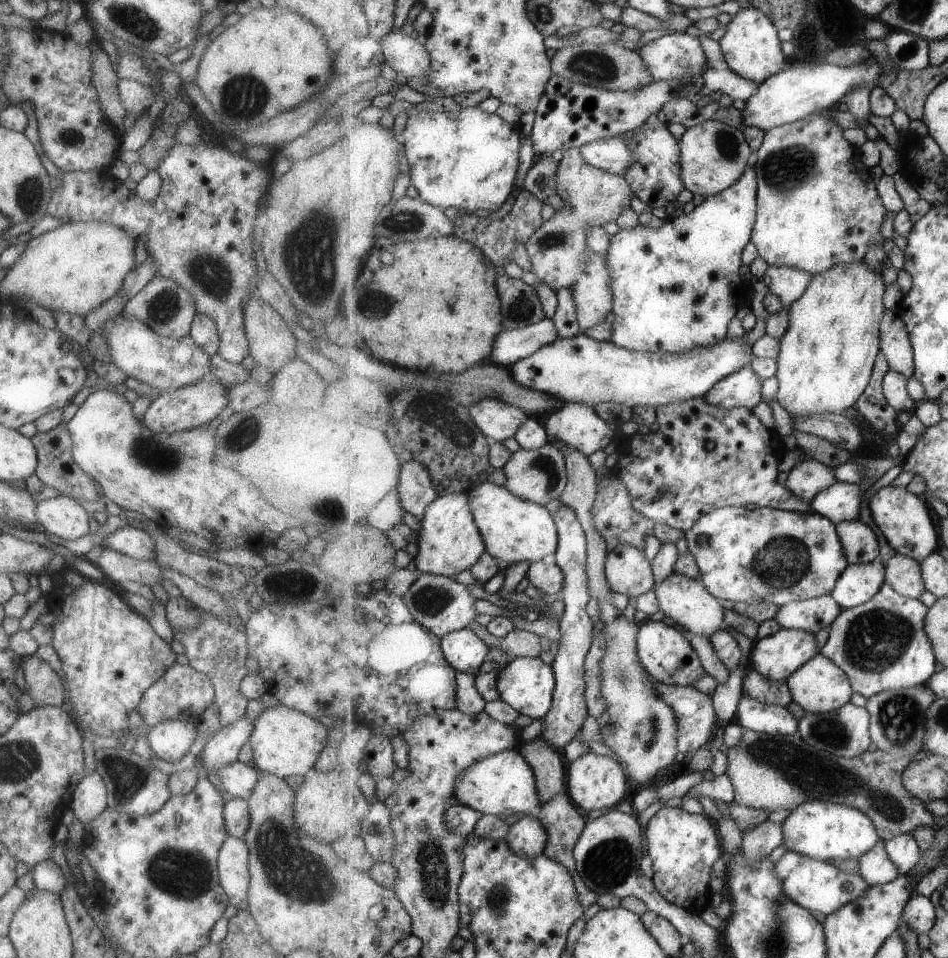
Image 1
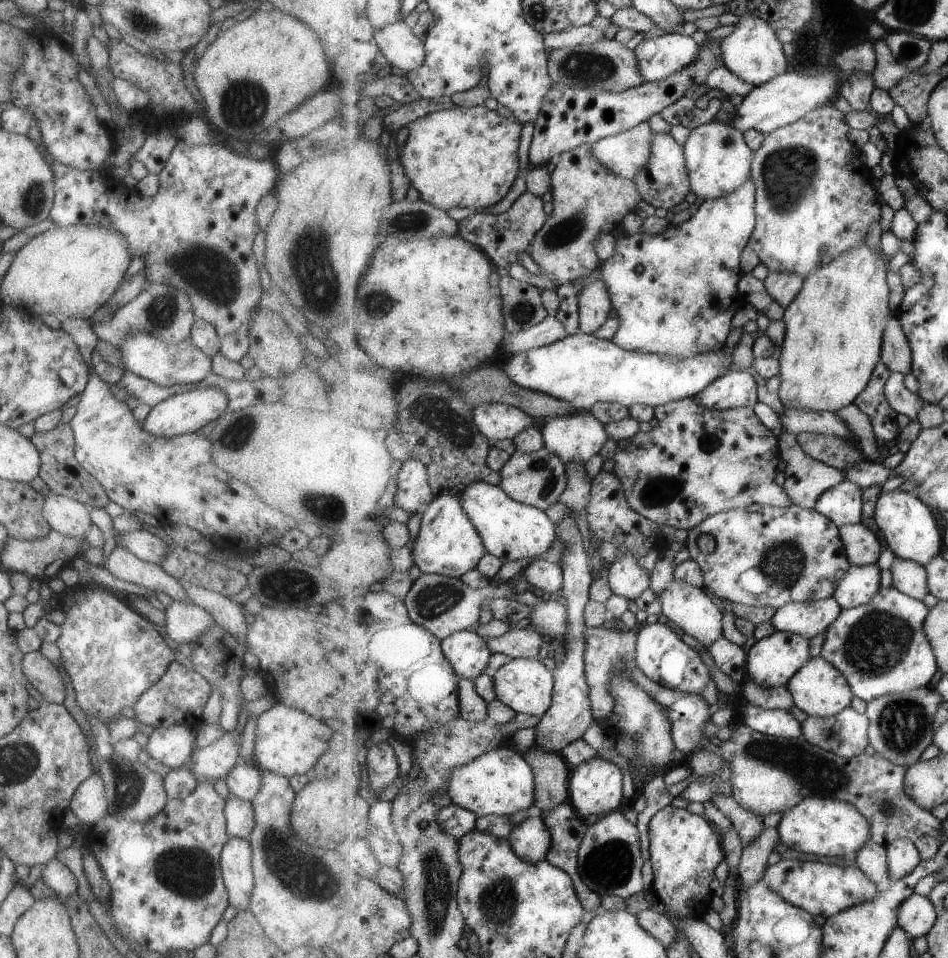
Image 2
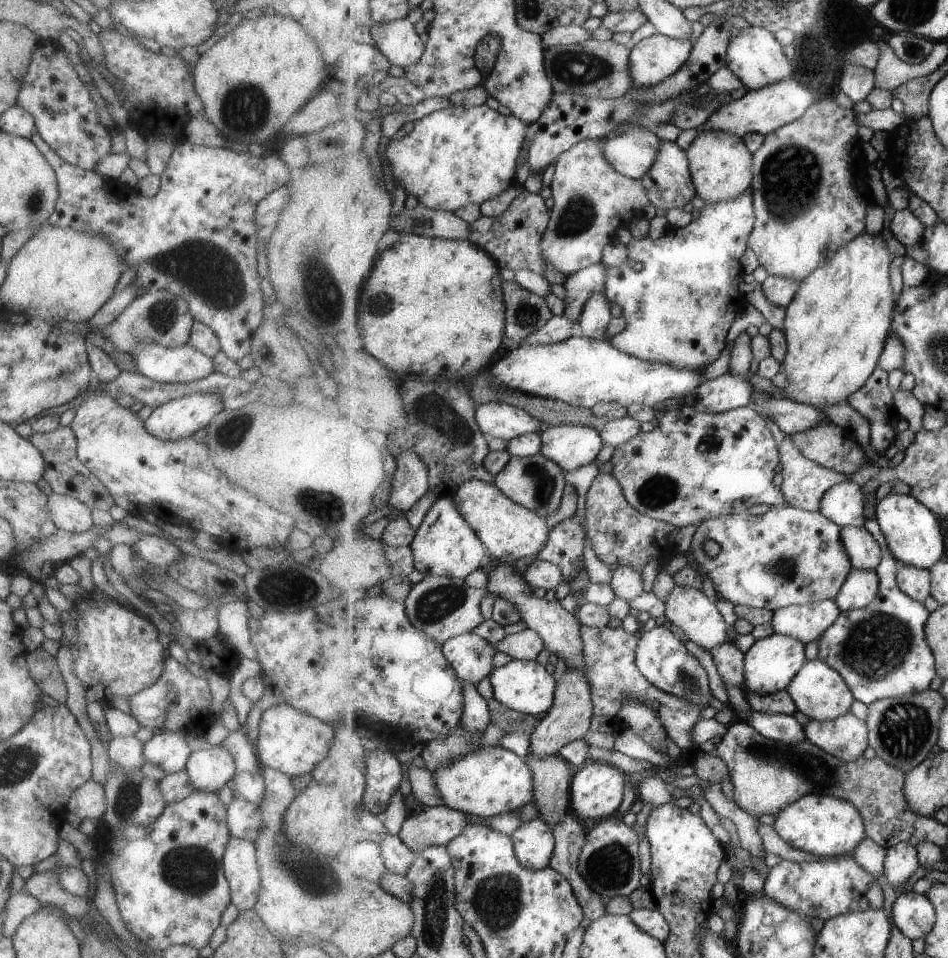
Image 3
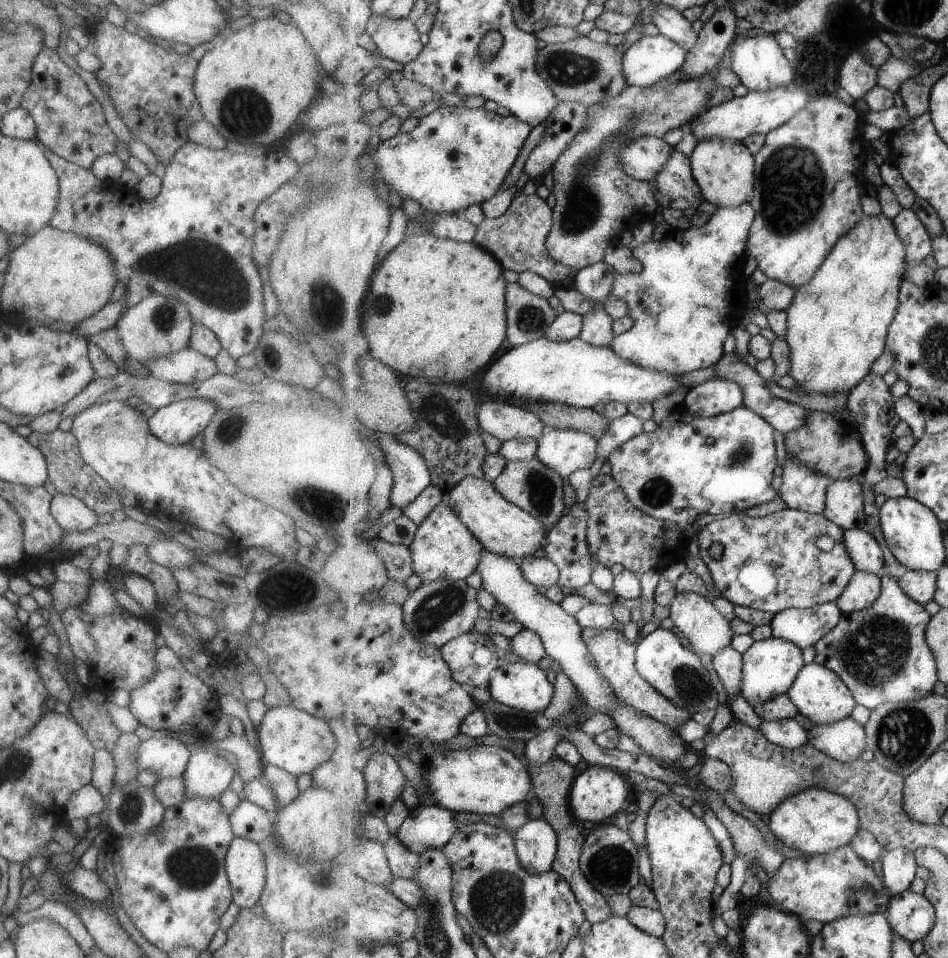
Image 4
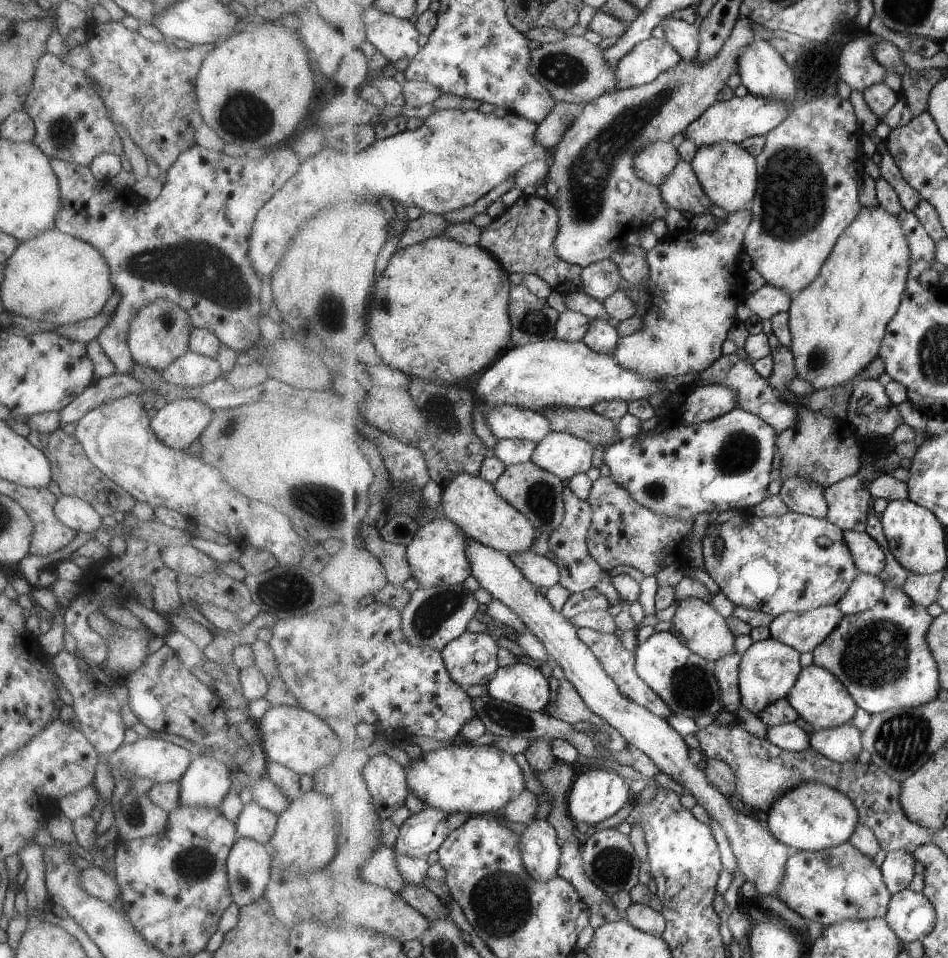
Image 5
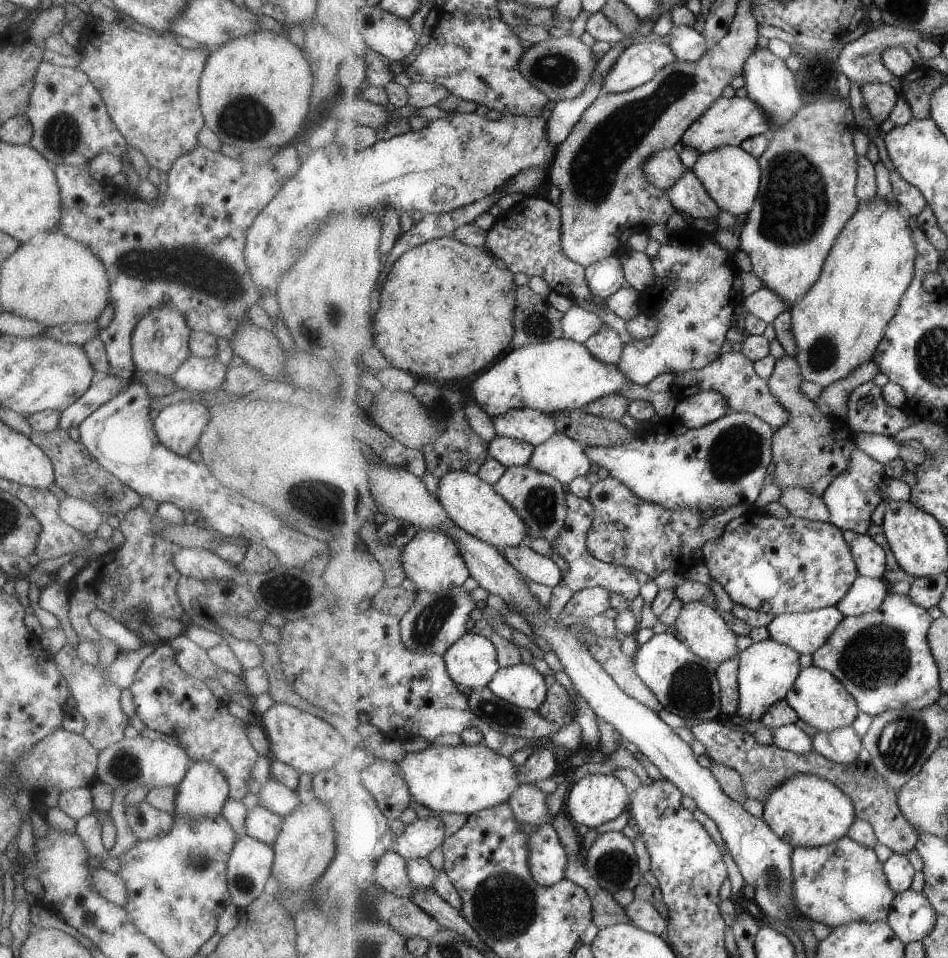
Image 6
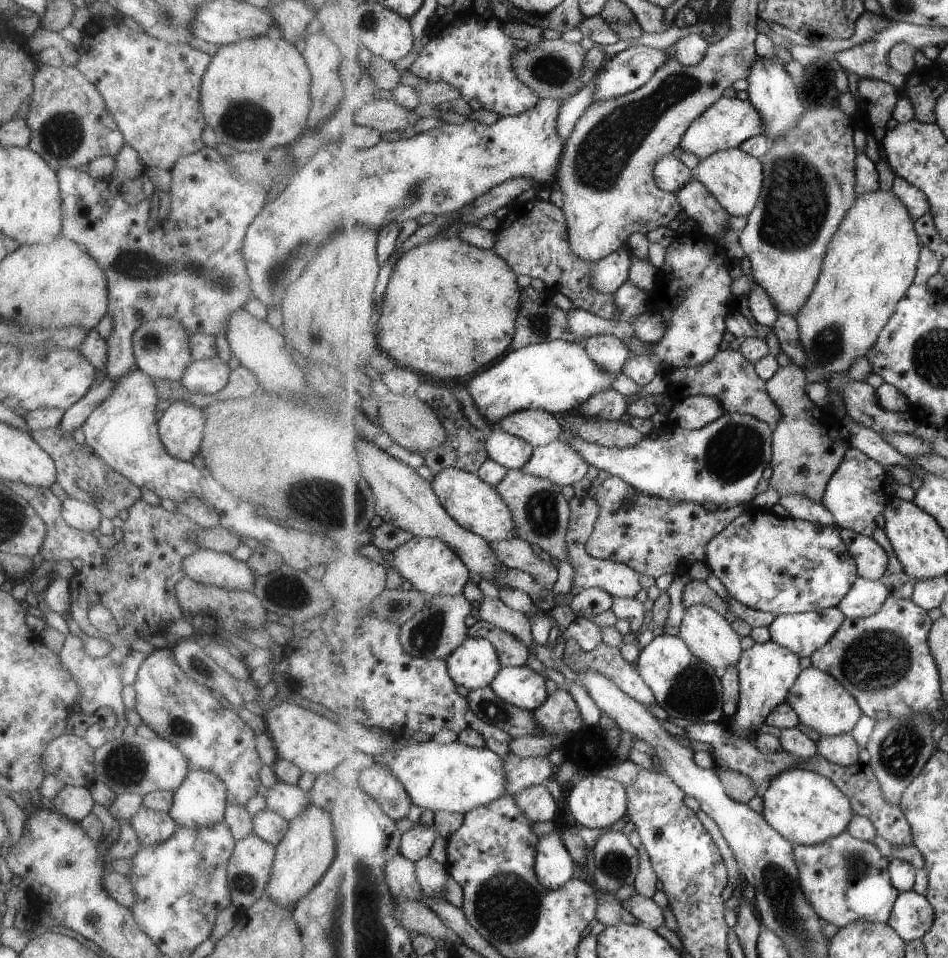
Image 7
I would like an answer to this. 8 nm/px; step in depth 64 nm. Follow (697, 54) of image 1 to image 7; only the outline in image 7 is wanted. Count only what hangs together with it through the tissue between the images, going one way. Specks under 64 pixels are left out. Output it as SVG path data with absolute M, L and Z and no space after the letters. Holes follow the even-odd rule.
M643 44L625 49L613 56L609 62L605 62L596 74L597 80L593 86L591 106L597 102L607 102L621 98L621 96L635 92L639 87L647 84L656 70L670 59L669 52L664 49L652 48Z

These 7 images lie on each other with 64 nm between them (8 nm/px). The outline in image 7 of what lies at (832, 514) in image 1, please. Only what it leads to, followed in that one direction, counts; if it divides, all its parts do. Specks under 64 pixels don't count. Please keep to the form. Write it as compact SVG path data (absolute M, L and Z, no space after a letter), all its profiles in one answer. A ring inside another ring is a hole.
M851 447L839 470L831 477L823 497L824 505L831 511L841 529L851 529L855 532L872 537L877 530L875 518L883 515L886 504L891 499L889 474L882 464L879 464L858 448Z

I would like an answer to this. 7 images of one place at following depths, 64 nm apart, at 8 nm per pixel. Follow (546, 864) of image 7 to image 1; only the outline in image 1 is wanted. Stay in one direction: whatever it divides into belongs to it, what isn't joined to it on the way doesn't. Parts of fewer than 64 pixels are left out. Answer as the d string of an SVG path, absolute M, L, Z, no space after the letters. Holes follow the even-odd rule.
M525 815L512 824L506 838L509 846L525 858L541 858L549 842L549 834L539 817Z

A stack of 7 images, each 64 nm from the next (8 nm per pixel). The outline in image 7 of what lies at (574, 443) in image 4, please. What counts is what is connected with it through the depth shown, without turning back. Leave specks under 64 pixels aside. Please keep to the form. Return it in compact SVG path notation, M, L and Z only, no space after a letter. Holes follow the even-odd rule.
M557 439L547 446L536 448L531 460L521 468L527 474L549 478L561 486L573 486L585 478L589 472L589 463L569 442Z

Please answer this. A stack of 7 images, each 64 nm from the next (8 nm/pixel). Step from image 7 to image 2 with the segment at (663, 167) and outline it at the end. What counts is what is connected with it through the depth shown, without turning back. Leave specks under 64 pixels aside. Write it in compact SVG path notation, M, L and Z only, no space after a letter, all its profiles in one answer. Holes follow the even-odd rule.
M647 121L641 122L641 124L627 130L627 132L605 137L594 142L591 145L593 160L599 160L601 164L605 164L615 174L632 179L639 172L639 168L647 165L647 158L649 158L649 152L651 152L651 142L653 142L653 132L649 128Z

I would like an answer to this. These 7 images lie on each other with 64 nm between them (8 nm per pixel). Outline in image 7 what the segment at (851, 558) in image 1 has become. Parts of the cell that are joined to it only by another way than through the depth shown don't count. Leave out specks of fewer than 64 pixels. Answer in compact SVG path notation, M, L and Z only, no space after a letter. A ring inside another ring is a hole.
M842 529L841 538L844 538L853 558L856 558L859 577L880 580L884 576L889 568L890 558L875 538L851 529Z

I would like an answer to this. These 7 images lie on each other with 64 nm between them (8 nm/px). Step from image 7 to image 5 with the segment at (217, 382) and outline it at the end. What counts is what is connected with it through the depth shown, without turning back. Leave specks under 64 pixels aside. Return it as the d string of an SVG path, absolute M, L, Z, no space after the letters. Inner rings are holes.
M187 352L165 366L160 372L164 382L180 386L181 388L195 388L209 382L215 382L222 375L222 370L216 359L200 354Z

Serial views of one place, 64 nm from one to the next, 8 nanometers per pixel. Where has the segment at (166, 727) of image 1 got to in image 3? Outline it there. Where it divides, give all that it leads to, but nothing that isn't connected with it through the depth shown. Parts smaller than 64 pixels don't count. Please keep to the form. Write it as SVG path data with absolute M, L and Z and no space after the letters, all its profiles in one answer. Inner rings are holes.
M185 729L181 732L156 731L142 743L143 760L159 766L165 775L183 770L190 752L185 742Z

